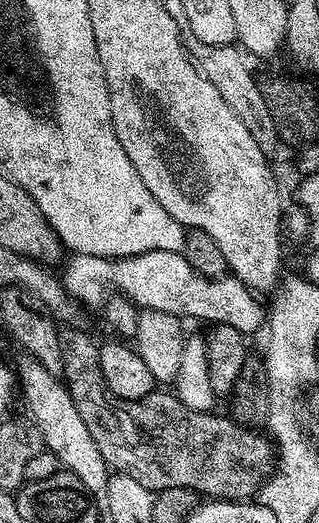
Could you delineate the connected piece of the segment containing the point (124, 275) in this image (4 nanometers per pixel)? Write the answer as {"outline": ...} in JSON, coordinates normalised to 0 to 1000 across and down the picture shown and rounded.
{"outline":[[[467,480],[426,491],[295,491],[223,484],[213,499],[194,501],[191,543],[226,577],[298,591],[339,574],[342,556],[386,562],[439,593],[517,595],[558,608],[614,606],[661,621],[743,625],[765,641],[790,641],[828,627],[831,591],[812,585],[815,570],[768,541],[730,526],[668,532],[630,526],[592,511],[571,482]]]}

